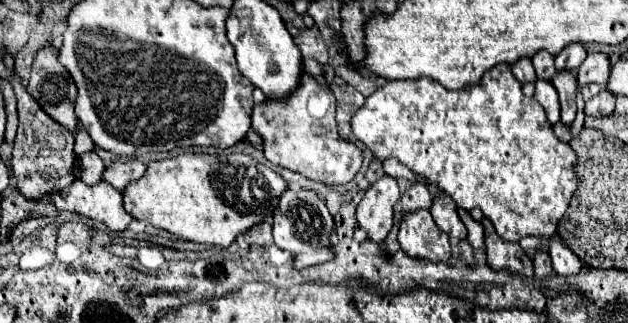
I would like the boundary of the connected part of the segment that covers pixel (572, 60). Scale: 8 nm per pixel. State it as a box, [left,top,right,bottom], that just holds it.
[555,44,587,70]

